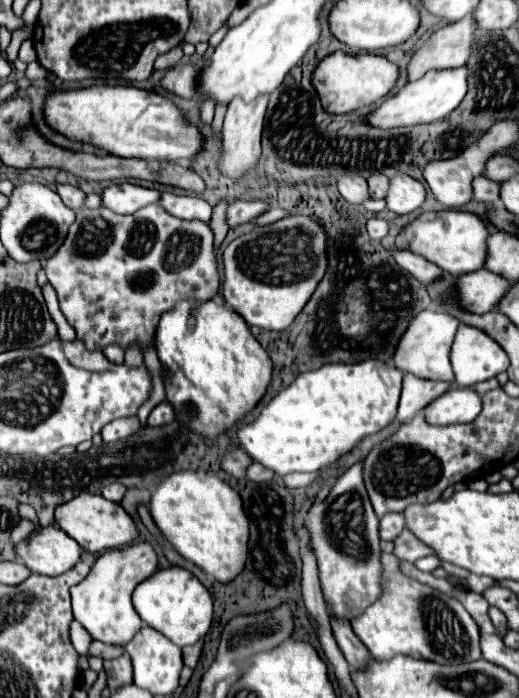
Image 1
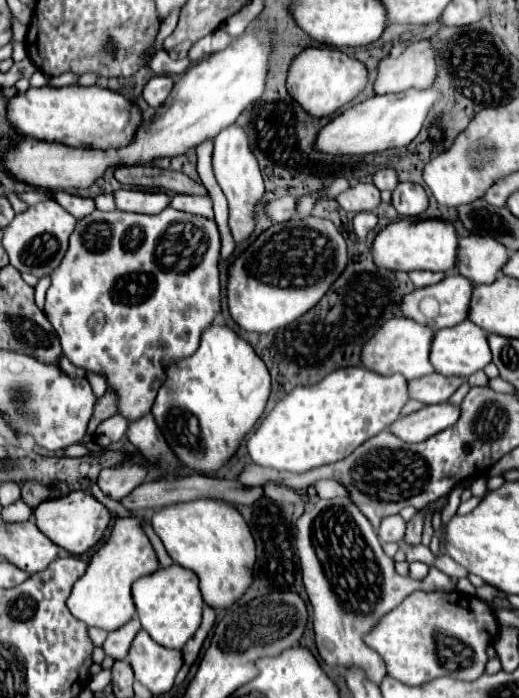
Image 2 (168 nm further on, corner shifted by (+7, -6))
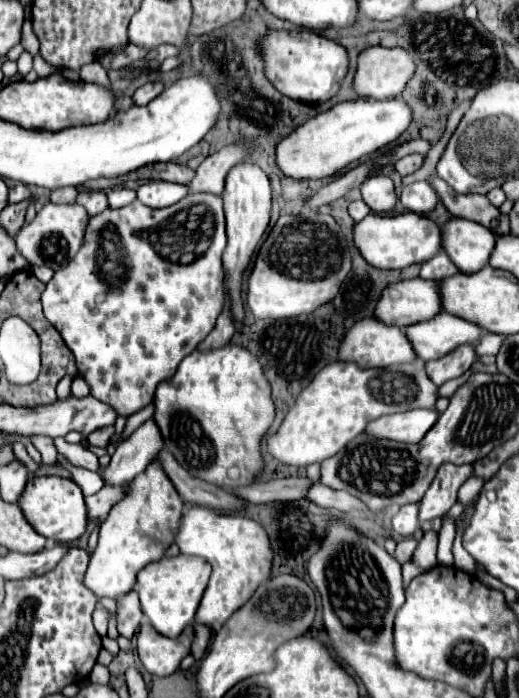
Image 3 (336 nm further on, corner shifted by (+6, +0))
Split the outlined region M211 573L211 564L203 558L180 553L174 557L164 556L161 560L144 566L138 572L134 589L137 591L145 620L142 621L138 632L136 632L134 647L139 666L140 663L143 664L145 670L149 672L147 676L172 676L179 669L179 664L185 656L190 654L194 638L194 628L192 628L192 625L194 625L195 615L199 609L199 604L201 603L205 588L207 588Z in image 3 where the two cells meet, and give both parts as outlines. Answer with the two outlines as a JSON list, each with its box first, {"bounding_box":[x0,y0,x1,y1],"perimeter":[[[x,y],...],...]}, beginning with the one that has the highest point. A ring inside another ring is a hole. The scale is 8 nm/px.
[{"bounding_box":[134,553,211,638],"perimeter":[[[180,553],[174,557],[164,556],[161,560],[144,566],[136,576],[134,589],[137,591],[145,620],[167,638],[180,636],[185,628],[194,625],[211,573],[211,564],[203,558]]]},{"bounding_box":[134,620,194,677],"perimeter":[[[143,620],[134,640],[137,662],[145,666],[149,677],[172,676],[179,669],[179,664],[190,654],[194,628],[185,628],[180,636],[167,638],[151,624]]]}]

